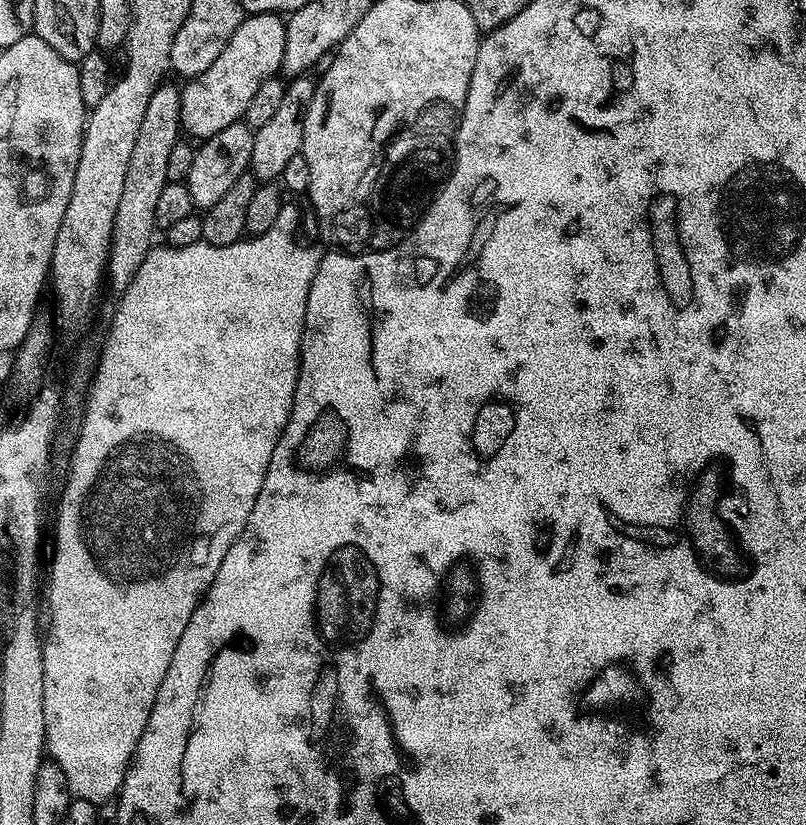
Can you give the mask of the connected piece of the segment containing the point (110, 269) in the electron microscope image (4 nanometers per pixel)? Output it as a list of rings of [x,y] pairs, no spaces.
[[[165,82],[158,90],[154,90],[154,98],[150,98],[150,103],[146,105],[146,115],[142,117],[142,126],[138,126],[138,138],[134,138],[134,151],[130,153],[130,166],[126,166],[126,182],[122,182],[118,214],[114,214],[106,269],[106,284],[113,288],[113,293],[127,290],[142,262],[146,262],[146,254],[154,246],[155,240],[152,239],[158,235],[154,214],[158,210],[158,198],[162,190],[170,183],[166,178],[166,166],[181,136],[180,88]]]

